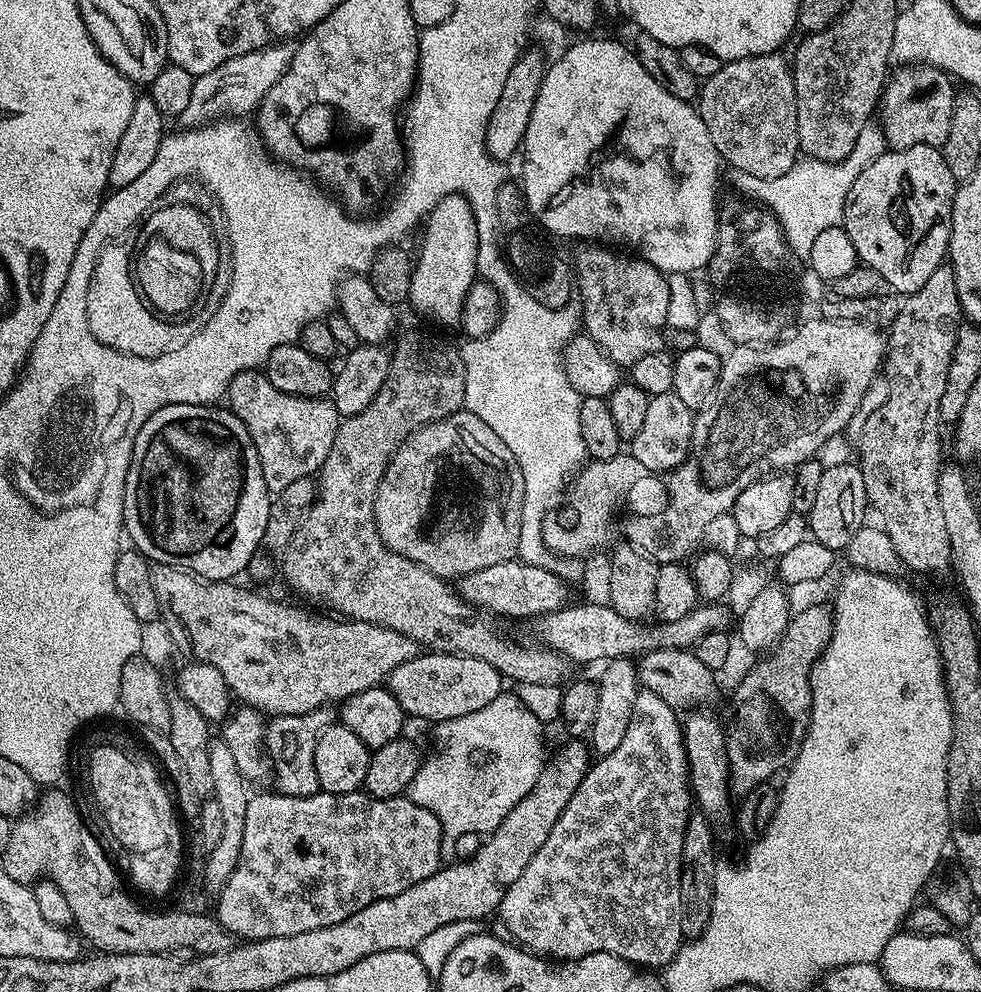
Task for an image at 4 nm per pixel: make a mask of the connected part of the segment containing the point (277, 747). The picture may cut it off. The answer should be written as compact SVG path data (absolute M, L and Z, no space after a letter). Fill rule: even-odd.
M325 706L310 714L273 716L264 733L264 747L271 771L276 772L275 791L282 796L313 796L321 791L318 770L314 770L314 746L316 737L333 723L334 712Z

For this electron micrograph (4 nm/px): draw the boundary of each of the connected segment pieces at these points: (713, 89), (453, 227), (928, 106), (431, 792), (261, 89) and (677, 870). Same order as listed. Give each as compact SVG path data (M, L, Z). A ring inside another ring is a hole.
M777 50L767 52L761 56L751 56L750 58L742 58L741 60L730 60L721 63L718 74L714 74L714 78L703 81L698 88L698 111L702 122L706 126L706 130L710 134L710 138L714 142L717 152L720 154L721 161L725 165L728 164L732 168L736 168L737 173L745 172L754 178L782 178L782 174L786 174L786 170L794 167L798 157L801 155L800 139L798 138L798 110L796 109L796 87L792 81L792 69L790 67L789 57L783 56L783 51Z
M462 195L441 196L427 213L428 225L424 228L424 245L420 256L415 257L412 285L408 300L424 316L440 324L461 323L463 306L468 291L478 280L476 255L479 250L479 230L470 202Z
M923 62L897 69L889 75L878 105L878 124L884 129L887 147L895 150L925 144L943 149L950 134L950 118L958 95L957 89L952 89L953 77Z
M502 694L498 698L494 698L494 702L490 702L490 706L482 706L482 710L478 710L474 714L466 714L462 718L443 721L437 728L440 728L436 732L437 738L440 739L440 752L434 753L429 760L427 757L421 763L418 774L414 774L412 783L408 786L407 795L415 804L435 814L440 823L440 831L445 841L453 842L460 834L469 833L470 831L491 834L504 821L506 814L510 814L510 810L514 810L514 806L518 802L522 802L522 798L526 798L526 794L532 792L532 788L536 785L536 779L540 777L540 773L546 763L544 748L540 745L540 729L542 729L542 723L520 701L516 694L510 694L510 696L508 694Z
M288 42L271 44L269 48L259 48L250 54L242 54L238 58L230 58L226 62L222 62L222 66L218 66L214 70L210 70L206 74L196 77L194 82L194 91L190 94L190 103L186 106L186 110L182 110L182 114L178 118L179 123L185 129L203 128L205 124L215 124L216 121L225 118L235 117L237 114L244 114L249 110L255 109L263 100L265 94L273 88L273 86L282 78L284 71L292 65L293 45Z
M637 691L634 714L630 714L630 726L626 726L622 746L618 746L618 750L614 750L609 756L599 757L589 767L580 788L570 798L566 810L562 810L558 822L554 822L554 830L550 830L546 842L542 842L541 849L534 854L529 865L522 870L518 880L506 890L501 900L498 916L504 919L505 926L517 936L515 939L527 951L544 958L555 958L560 962L605 952L648 970L663 969L679 953L681 945L686 940L682 923L682 901L679 894L680 875L683 872L683 834L688 817L694 808L694 793L688 772L688 749L684 747L682 720L681 717L676 716L679 716L677 709L673 708L659 691Z

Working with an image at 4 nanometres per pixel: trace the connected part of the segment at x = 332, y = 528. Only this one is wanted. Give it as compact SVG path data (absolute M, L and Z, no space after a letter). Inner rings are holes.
M408 332L397 342L386 382L382 382L382 390L374 394L374 400L366 406L366 410L343 417L340 421L338 434L334 434L334 446L330 446L330 454L326 454L326 462L322 462L318 473L316 503L309 508L294 538L290 538L290 546L286 546L284 551L282 580L284 576L285 582L298 595L329 604L336 611L333 613L349 621L361 620L367 624L393 628L415 640L417 645L431 646L438 652L455 652L457 656L482 658L482 662L490 662L490 666L497 668L501 677L508 679L509 676L517 685L534 683L556 686L564 676L565 657L539 643L515 644L500 629L501 621L496 613L485 612L475 604L463 600L459 591L453 585L452 588L448 585L451 583L445 577L435 576L410 558L390 550L378 534L374 498L378 494L378 486L383 482L382 474L390 458L416 429L461 411L465 407L465 394L466 366L457 345L447 344L428 332Z

